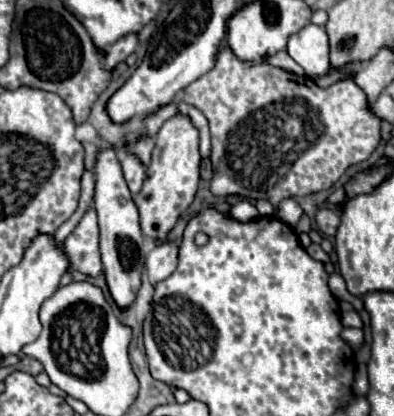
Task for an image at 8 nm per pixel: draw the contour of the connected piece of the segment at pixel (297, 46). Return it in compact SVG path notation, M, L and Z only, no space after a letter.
M305 25L299 33L291 35L287 53L305 69L307 77L317 79L331 71L343 71L343 73L355 73L355 63L345 63L343 67L335 69L329 61L329 39L323 27L319 25Z

